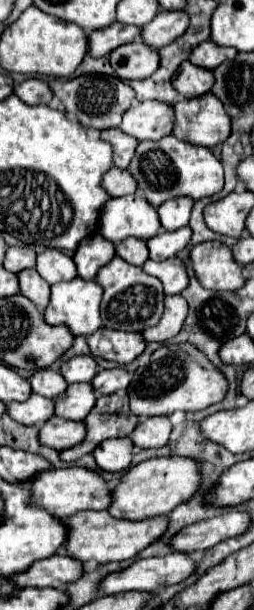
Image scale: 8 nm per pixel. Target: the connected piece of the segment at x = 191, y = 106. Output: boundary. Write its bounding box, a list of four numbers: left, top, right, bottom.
[173,93,231,147]

